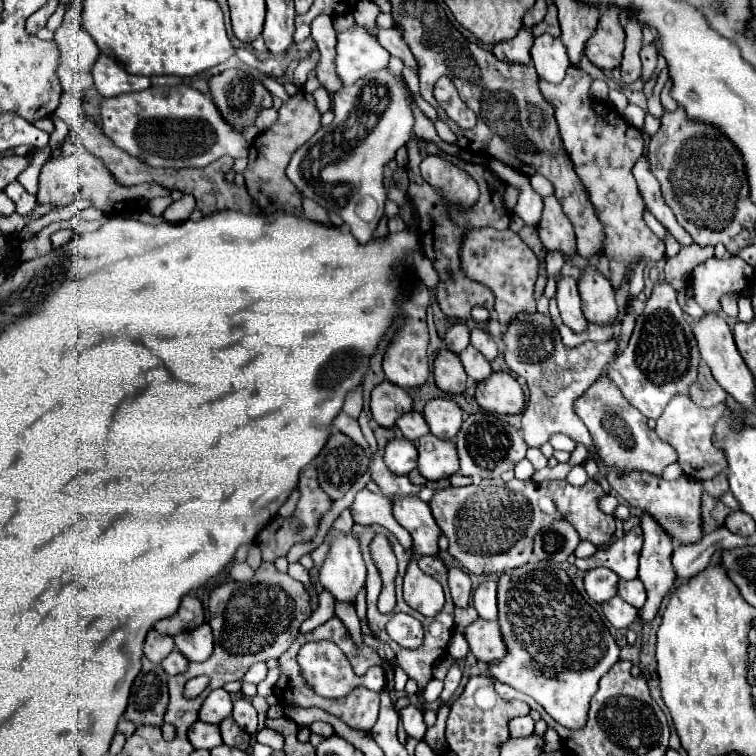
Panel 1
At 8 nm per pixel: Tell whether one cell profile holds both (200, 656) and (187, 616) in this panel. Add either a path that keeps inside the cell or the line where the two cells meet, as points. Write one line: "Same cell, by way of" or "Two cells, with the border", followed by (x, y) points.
Two cells, with the border (173, 637), (185, 631), (195, 630), (196, 628), (199, 628), (203, 623), (206, 622)

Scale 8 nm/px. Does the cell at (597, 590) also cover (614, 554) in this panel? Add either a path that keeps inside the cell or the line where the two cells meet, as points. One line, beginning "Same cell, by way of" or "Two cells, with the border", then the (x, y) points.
Two cells, with the border (585, 571), (599, 567), (609, 568), (610, 570), (612, 570), (612, 572), (615, 572), (619, 576), (619, 579)

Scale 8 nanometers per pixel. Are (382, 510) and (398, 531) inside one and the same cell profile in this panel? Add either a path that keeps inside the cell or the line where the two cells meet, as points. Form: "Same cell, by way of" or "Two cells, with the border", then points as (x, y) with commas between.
Same cell, by way of (388, 521)

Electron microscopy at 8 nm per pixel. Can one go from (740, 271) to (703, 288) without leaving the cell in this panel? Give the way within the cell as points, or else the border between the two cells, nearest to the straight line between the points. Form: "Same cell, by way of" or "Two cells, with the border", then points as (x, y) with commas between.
Same cell, by way of (720, 274)

